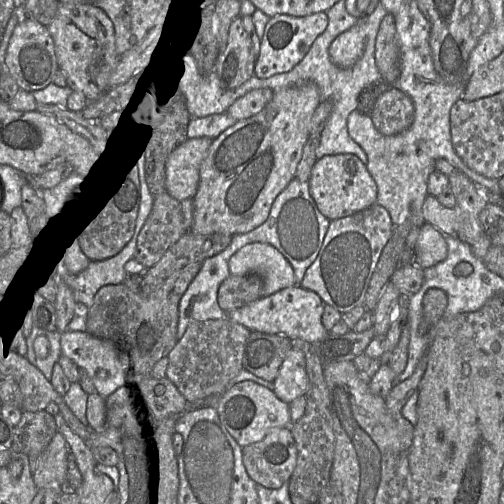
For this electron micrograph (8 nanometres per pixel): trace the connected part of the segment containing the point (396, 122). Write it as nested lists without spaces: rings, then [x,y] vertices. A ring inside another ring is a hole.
[[[389,87],[377,99],[370,117],[381,134],[396,135],[412,125],[414,104],[408,95]]]

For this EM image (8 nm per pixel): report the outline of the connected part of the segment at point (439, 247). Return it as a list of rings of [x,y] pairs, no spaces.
[[[425,222],[420,227],[419,237],[414,247],[414,263],[422,269],[429,268],[444,261],[447,254],[445,235],[436,227]]]

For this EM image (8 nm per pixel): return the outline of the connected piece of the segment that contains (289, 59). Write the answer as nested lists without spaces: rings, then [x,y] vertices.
[[[325,12],[303,17],[285,14],[271,17],[260,39],[260,53],[256,59],[254,75],[258,78],[269,78],[289,72],[304,58],[315,39],[325,31],[327,25],[328,17]]]

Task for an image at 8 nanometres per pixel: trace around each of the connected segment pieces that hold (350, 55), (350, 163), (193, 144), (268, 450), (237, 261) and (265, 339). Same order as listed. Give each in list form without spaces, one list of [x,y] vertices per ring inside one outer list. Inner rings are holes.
[[[357,21],[347,31],[337,36],[329,47],[331,61],[338,67],[352,67],[363,55],[365,47],[365,24]]]
[[[353,154],[326,155],[318,159],[308,183],[319,211],[331,221],[352,216],[377,204],[377,185],[366,165]]]
[[[187,139],[166,163],[167,192],[179,201],[192,200],[200,181],[200,166],[214,139]]]
[[[290,427],[270,430],[262,440],[243,447],[242,454],[250,478],[268,489],[288,483],[297,462],[297,447]]]
[[[251,243],[241,248],[231,257],[229,269],[232,275],[259,275],[264,283],[263,296],[296,285],[290,263],[267,243]]]
[[[252,331],[244,348],[243,367],[266,381],[273,382],[292,348],[284,335]]]

